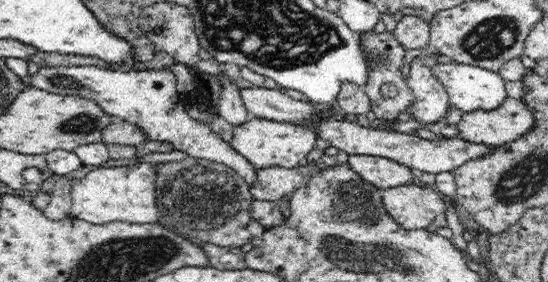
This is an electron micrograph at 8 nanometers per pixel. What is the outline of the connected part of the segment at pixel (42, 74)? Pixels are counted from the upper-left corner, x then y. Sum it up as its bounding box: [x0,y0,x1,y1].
[24,66,255,184]

